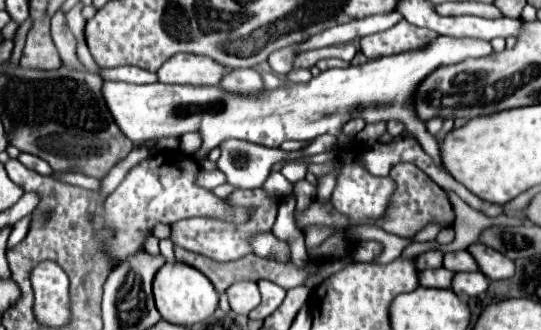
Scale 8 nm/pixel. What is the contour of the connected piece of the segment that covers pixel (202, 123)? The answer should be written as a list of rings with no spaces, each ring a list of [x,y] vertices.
[[[436,37],[432,39],[428,45],[420,47],[420,49],[412,49],[412,51],[404,51],[404,53],[396,53],[396,55],[388,55],[388,57],[380,57],[380,59],[372,59],[360,67],[348,67],[348,69],[328,69],[322,71],[320,75],[312,77],[308,83],[292,83],[292,81],[284,81],[284,85],[276,87],[276,89],[260,89],[260,91],[252,91],[252,93],[232,93],[232,91],[222,91],[220,85],[164,85],[164,83],[150,83],[150,85],[128,85],[128,83],[114,83],[114,81],[104,81],[104,87],[102,87],[102,93],[104,93],[104,99],[106,99],[106,105],[114,117],[114,121],[118,123],[120,131],[132,141],[132,143],[142,143],[144,139],[166,139],[166,137],[176,137],[180,139],[184,133],[200,133],[202,137],[202,147],[196,151],[196,157],[200,161],[206,159],[208,151],[212,151],[214,147],[220,147],[220,143],[228,141],[228,139],[240,139],[240,141],[250,141],[250,143],[256,143],[256,145],[266,145],[266,147],[280,147],[282,141],[288,141],[288,139],[294,139],[294,141],[310,141],[310,139],[316,139],[318,135],[324,135],[324,133],[330,133],[330,135],[336,135],[338,141],[340,141],[340,147],[348,145],[348,141],[344,137],[340,137],[340,129],[346,121],[350,119],[364,119],[366,123],[388,123],[392,119],[400,121],[400,119],[406,119],[406,115],[412,115],[418,119],[416,115],[416,91],[418,91],[418,85],[438,67],[442,65],[454,65],[454,63],[460,63],[464,59],[470,59],[470,57],[484,57],[484,55],[490,55],[492,53],[492,45],[490,41],[484,41],[484,39],[456,39],[456,37]]]

